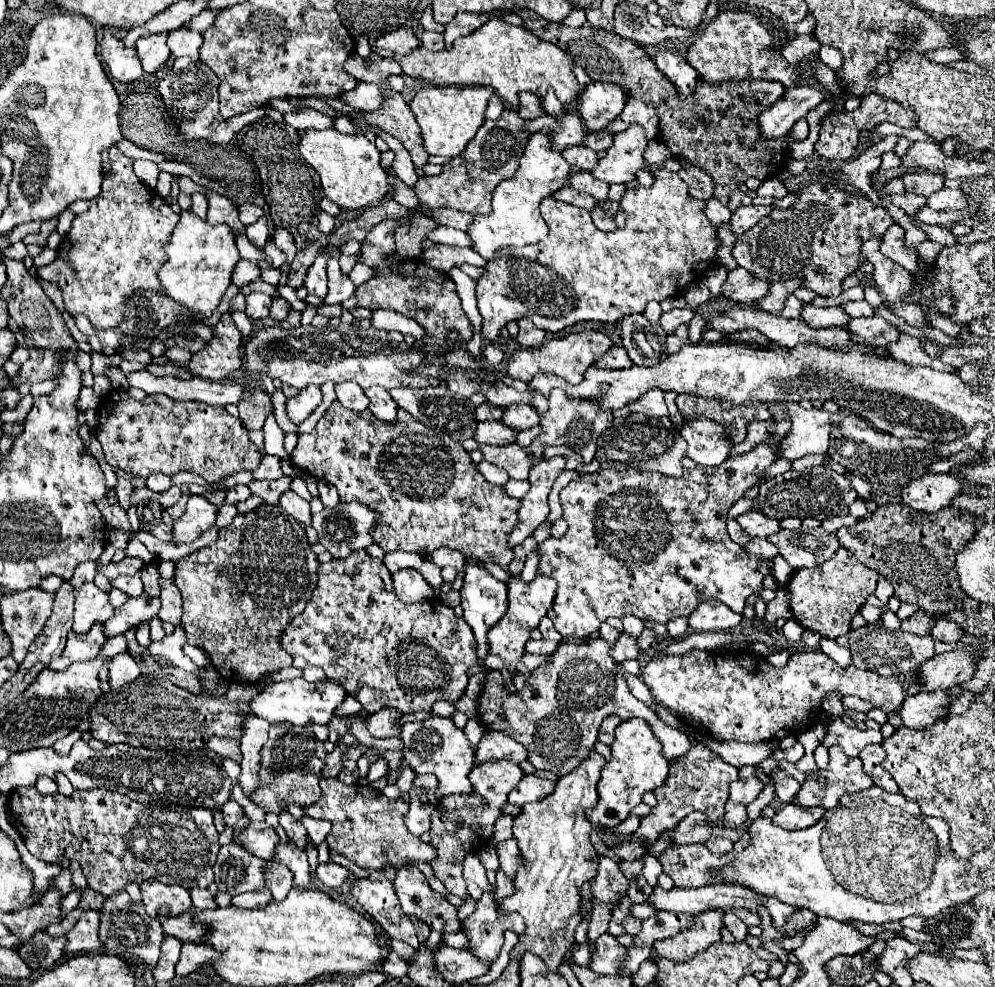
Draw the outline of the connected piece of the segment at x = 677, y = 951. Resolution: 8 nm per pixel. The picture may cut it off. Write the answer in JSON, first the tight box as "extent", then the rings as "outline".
{"extent":[653,908,723,960],"outline":[[[713,908],[697,914],[689,928],[683,928],[681,934],[675,934],[667,940],[659,940],[653,944],[653,958],[667,956],[669,960],[687,960],[701,952],[703,948],[711,946],[713,942],[721,940],[723,928],[723,910]]]}

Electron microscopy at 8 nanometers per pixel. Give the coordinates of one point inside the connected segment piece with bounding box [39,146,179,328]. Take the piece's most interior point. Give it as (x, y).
(117, 245)

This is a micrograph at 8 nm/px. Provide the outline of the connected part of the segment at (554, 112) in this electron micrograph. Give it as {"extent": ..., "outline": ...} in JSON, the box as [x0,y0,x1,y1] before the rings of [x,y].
{"extent":[543,92,565,118],"outline":[[[549,92],[549,94],[543,98],[543,108],[545,108],[545,112],[547,112],[549,116],[555,116],[555,118],[565,114],[563,104],[559,104],[559,100],[557,100],[557,96],[555,96],[553,92]]]}

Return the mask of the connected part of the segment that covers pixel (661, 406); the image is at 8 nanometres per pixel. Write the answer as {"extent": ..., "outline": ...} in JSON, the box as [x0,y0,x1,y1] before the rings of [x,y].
{"extent":[627,388,667,418],"outline":[[[657,388],[647,392],[647,396],[631,402],[627,408],[631,412],[641,412],[641,414],[647,414],[651,418],[667,416],[667,406],[665,406],[665,400],[663,400],[663,392],[659,392]]]}

